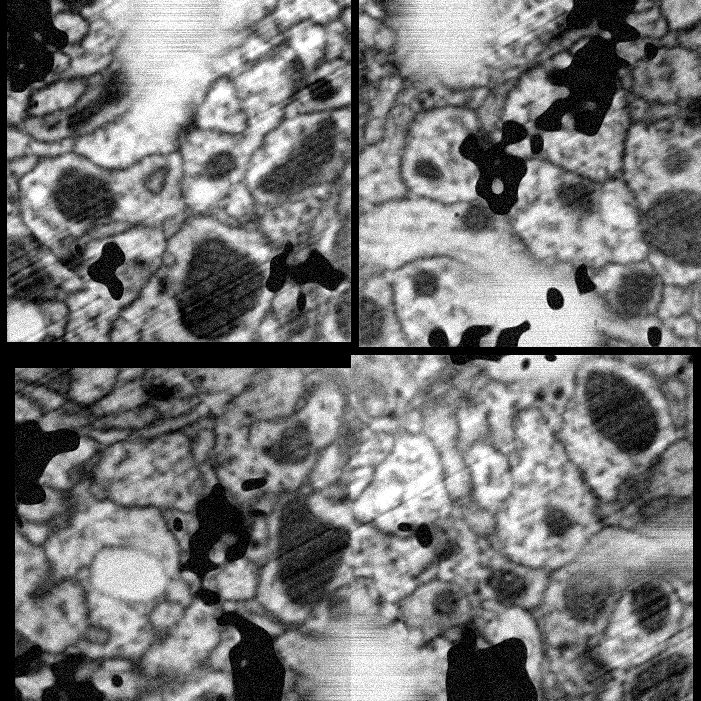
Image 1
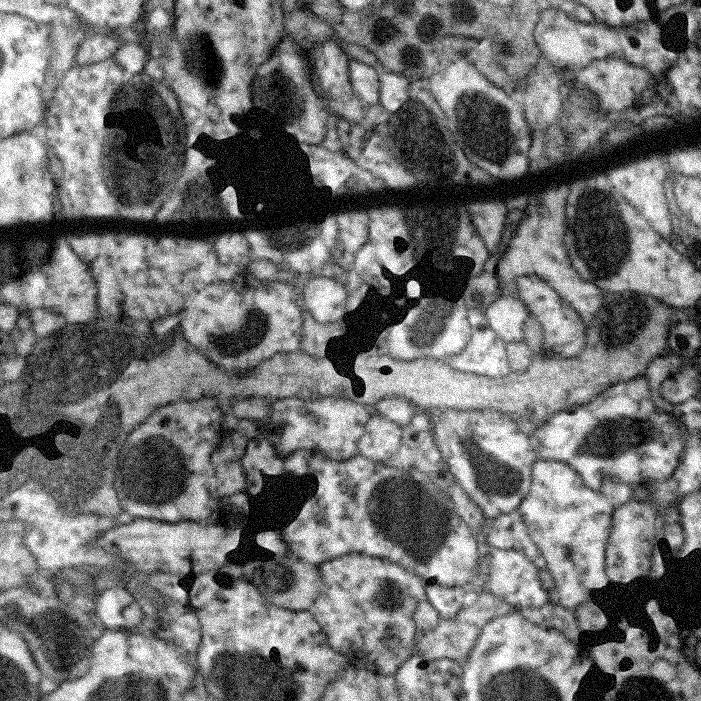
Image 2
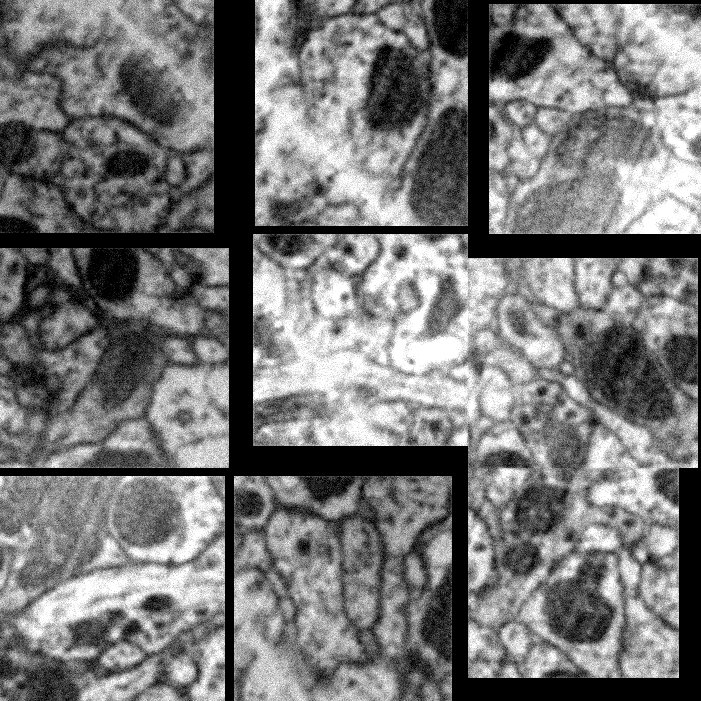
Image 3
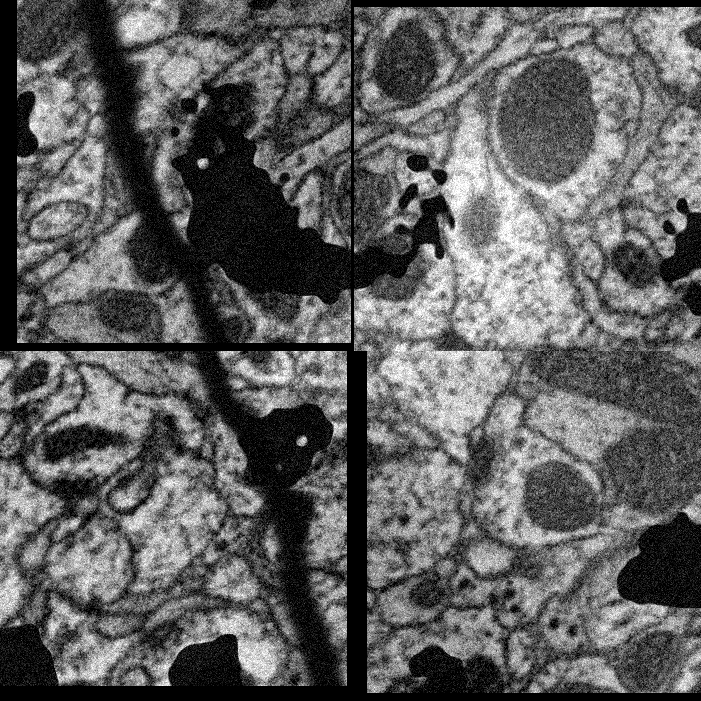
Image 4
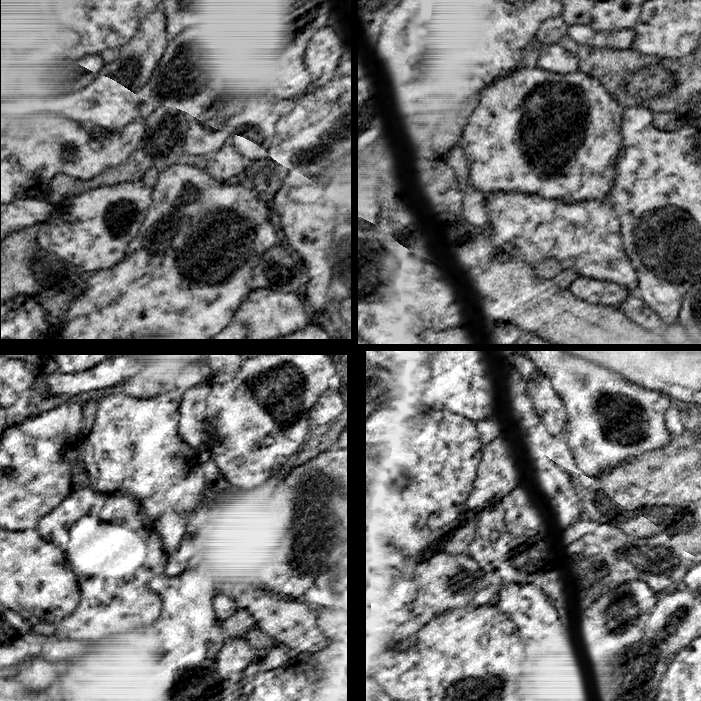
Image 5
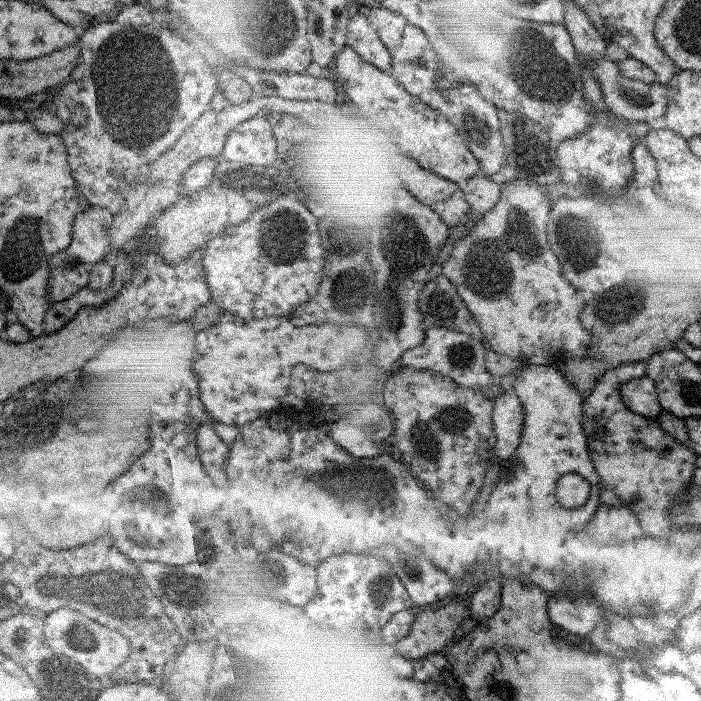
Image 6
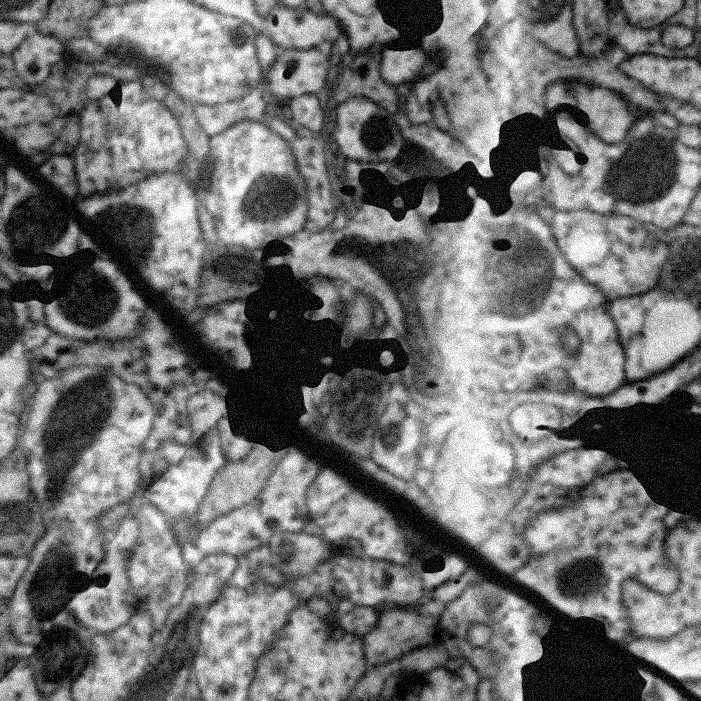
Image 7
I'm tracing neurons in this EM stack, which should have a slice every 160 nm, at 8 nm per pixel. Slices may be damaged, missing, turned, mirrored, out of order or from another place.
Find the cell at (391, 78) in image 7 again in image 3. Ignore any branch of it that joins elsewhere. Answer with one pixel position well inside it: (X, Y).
(624, 301)

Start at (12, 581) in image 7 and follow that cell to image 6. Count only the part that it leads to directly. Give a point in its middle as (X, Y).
(95, 580)

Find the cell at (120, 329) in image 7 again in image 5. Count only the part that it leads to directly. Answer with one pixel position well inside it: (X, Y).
(605, 292)

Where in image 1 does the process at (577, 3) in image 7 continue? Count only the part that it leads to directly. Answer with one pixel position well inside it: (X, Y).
(122, 83)

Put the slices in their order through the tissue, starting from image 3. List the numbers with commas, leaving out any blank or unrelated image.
3, 2, 4, 6, 5, 1, 7

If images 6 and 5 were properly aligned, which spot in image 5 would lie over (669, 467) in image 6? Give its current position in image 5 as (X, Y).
(3, 467)

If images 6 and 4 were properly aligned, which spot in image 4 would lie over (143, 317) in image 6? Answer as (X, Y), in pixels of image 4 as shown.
(532, 349)

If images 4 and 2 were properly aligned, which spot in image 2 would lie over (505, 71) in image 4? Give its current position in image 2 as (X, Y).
(181, 91)

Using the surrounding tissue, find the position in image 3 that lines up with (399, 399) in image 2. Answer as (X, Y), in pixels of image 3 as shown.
(400, 401)

